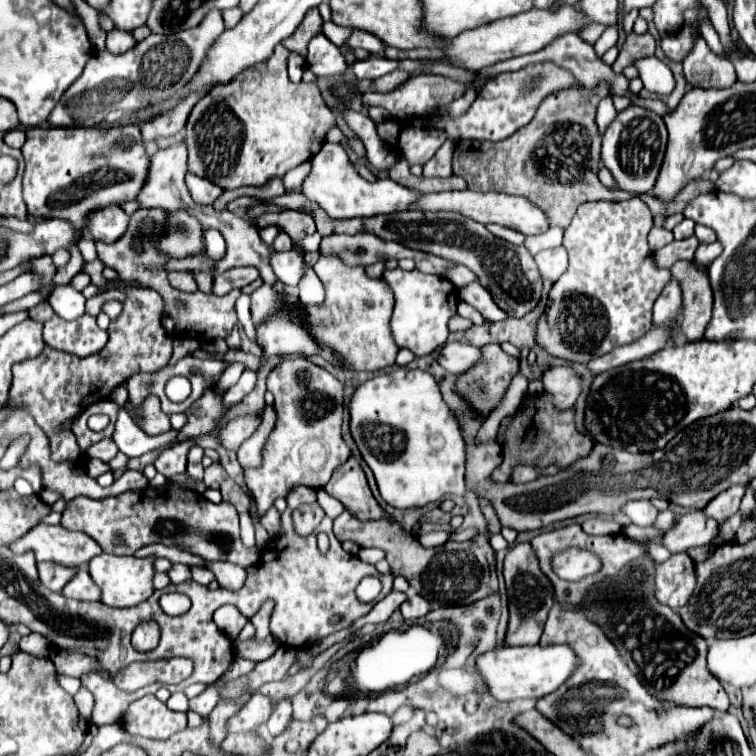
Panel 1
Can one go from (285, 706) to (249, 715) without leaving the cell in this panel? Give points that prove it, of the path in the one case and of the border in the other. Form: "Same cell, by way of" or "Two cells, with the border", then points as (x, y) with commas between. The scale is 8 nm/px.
Two cells, with the border (264, 728), (269, 718), (271, 717), (273, 711), (275, 710), (277, 703)

